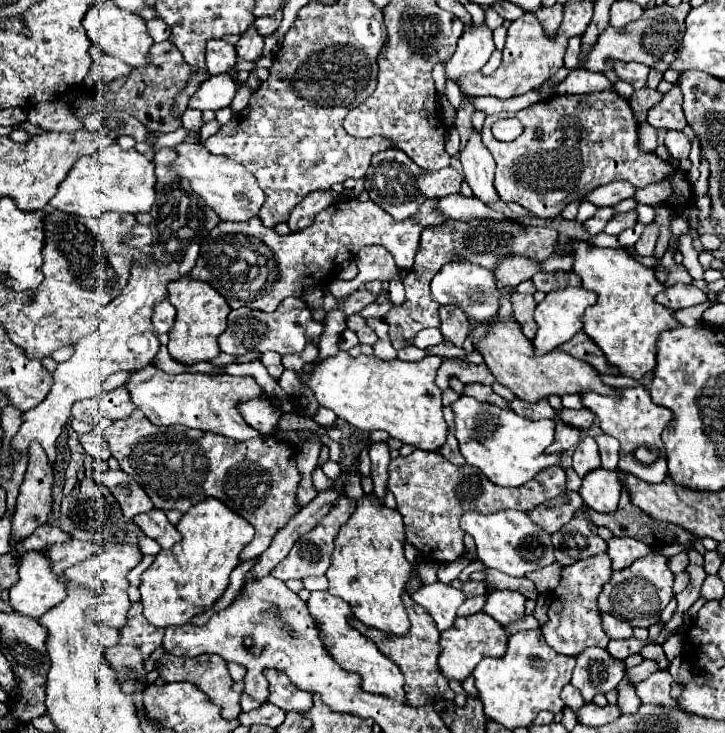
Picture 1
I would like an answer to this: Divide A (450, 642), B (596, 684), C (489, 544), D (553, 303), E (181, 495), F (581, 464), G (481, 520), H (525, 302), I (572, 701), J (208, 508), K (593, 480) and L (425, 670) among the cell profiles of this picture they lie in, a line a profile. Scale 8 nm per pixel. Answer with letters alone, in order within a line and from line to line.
A
B
C G
D
E
F
H
I
J
K
L

